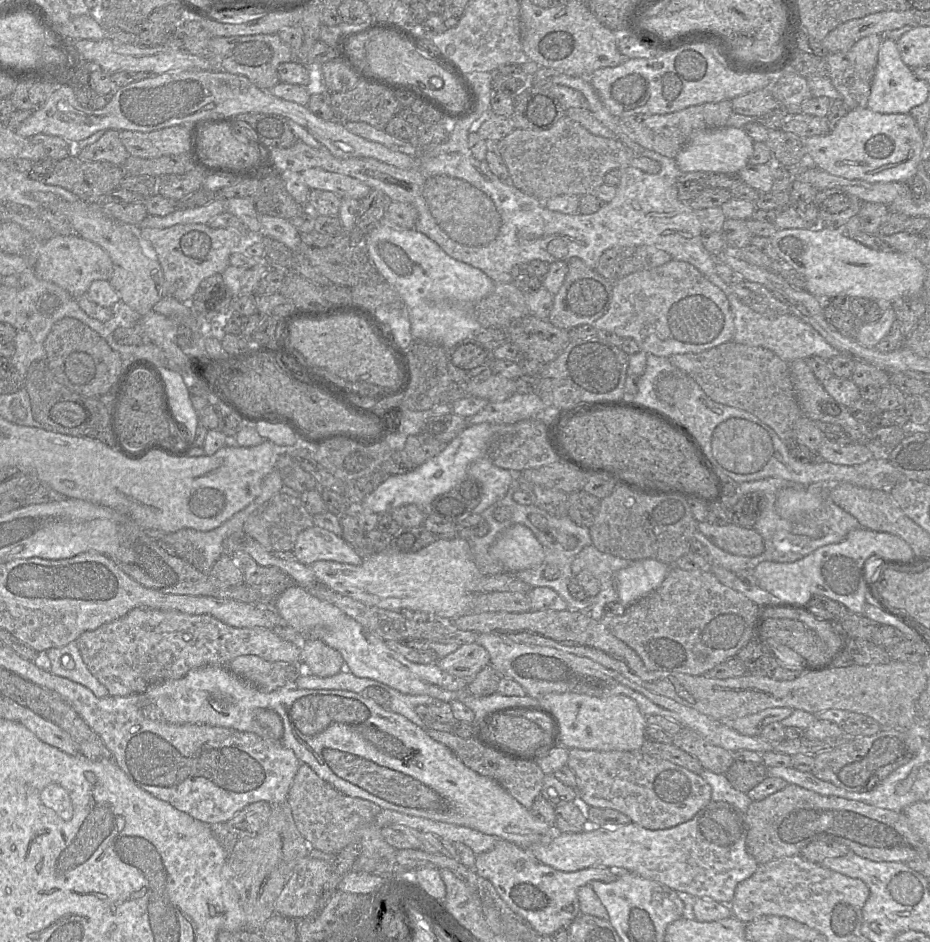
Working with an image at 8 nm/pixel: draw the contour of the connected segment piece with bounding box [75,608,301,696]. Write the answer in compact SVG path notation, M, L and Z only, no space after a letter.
M134 608L123 617L83 632L76 640L82 659L92 675L112 696L142 693L153 683L184 677L190 670L206 665L225 666L236 657L254 655L270 662L301 662L298 644L286 641L266 628L235 628L210 615L190 615L174 610Z

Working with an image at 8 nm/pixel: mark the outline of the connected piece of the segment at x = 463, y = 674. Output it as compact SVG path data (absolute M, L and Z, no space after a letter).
M478 643L462 644L437 665L443 671L458 678L472 679L484 667L490 664L488 651Z

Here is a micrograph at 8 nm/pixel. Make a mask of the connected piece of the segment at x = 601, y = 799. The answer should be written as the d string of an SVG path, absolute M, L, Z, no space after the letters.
M571 748L567 765L576 776L578 796L589 806L611 808L646 829L674 827L692 819L711 800L711 786L699 775L641 750L599 751Z

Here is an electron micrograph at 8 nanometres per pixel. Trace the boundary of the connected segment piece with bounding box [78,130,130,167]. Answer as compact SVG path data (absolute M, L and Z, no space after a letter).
M106 130L94 143L87 145L78 156L88 161L107 161L122 167L130 156L119 138L118 130Z

